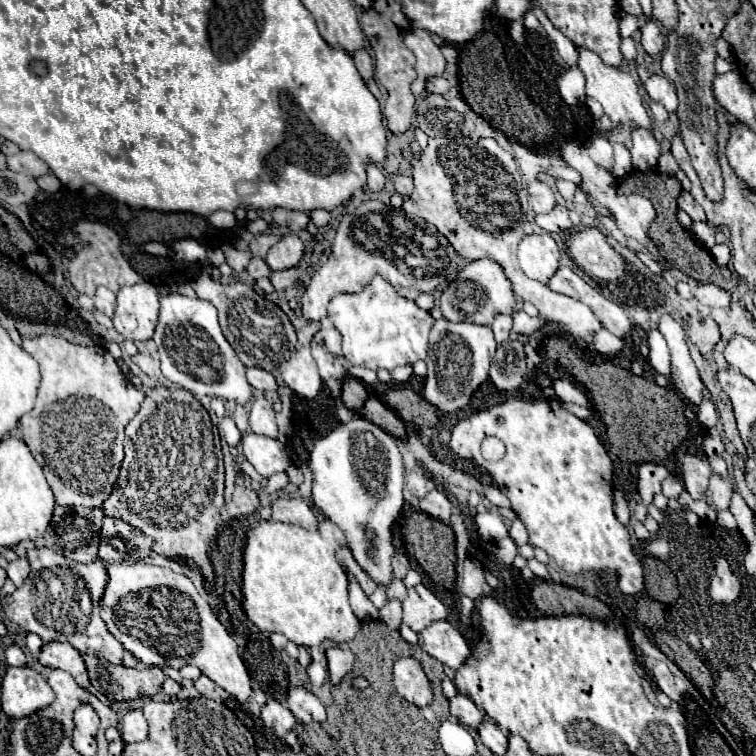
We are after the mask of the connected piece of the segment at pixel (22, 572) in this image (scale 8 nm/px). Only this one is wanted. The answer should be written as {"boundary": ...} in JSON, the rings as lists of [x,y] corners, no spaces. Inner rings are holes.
{"boundary":[[[17,558],[15,562],[11,562],[7,566],[7,576],[19,586],[21,582],[24,582],[30,572],[29,562],[25,558]]]}

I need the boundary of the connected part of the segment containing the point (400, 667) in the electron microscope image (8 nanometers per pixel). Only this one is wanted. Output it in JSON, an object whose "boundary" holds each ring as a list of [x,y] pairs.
{"boundary":[[[399,658],[393,662],[393,684],[407,702],[425,708],[433,700],[431,684],[415,658]]]}

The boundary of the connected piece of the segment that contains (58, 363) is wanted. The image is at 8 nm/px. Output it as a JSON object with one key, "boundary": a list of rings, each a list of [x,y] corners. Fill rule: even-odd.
{"boundary":[[[37,336],[25,338],[21,348],[31,354],[41,368],[37,402],[33,410],[21,418],[23,440],[35,456],[37,464],[43,468],[57,504],[99,508],[115,486],[123,462],[123,432],[129,420],[141,408],[145,394],[123,376],[115,358],[103,346],[79,346],[67,342],[61,336]]]}

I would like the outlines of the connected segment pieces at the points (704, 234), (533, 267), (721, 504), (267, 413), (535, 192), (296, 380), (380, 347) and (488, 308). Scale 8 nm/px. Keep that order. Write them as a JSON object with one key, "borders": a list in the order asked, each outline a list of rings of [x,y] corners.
{"borders":[[[[695,222],[691,226],[691,232],[695,234],[695,238],[705,246],[705,248],[713,248],[715,246],[715,230],[711,230],[711,226],[707,222]]],[[[547,232],[525,236],[519,244],[517,256],[521,270],[543,284],[547,284],[559,268],[559,246]]],[[[711,476],[703,500],[705,500],[715,512],[721,512],[721,510],[729,508],[731,494],[733,494],[733,488],[731,488],[731,482],[729,482],[729,480],[723,480],[723,478],[719,478],[719,476]]],[[[259,396],[253,400],[251,412],[249,412],[249,426],[251,432],[277,438],[277,422],[275,422],[275,412],[271,408],[271,400],[265,396]]],[[[535,180],[527,188],[529,188],[529,202],[537,214],[545,214],[545,212],[551,212],[555,208],[553,190],[545,182]]],[[[299,348],[287,362],[281,364],[285,384],[299,396],[313,400],[321,390],[321,376],[309,348]]],[[[375,276],[361,292],[337,294],[329,302],[327,316],[343,338],[343,356],[355,366],[393,370],[423,360],[427,354],[427,338],[433,326],[431,314],[421,310],[413,300],[399,296],[381,276]]],[[[475,260],[469,262],[459,276],[447,286],[441,294],[439,308],[445,320],[449,322],[471,322],[491,326],[497,314],[513,314],[515,312],[515,298],[511,290],[511,282],[507,280],[503,268],[495,260]]]]}

